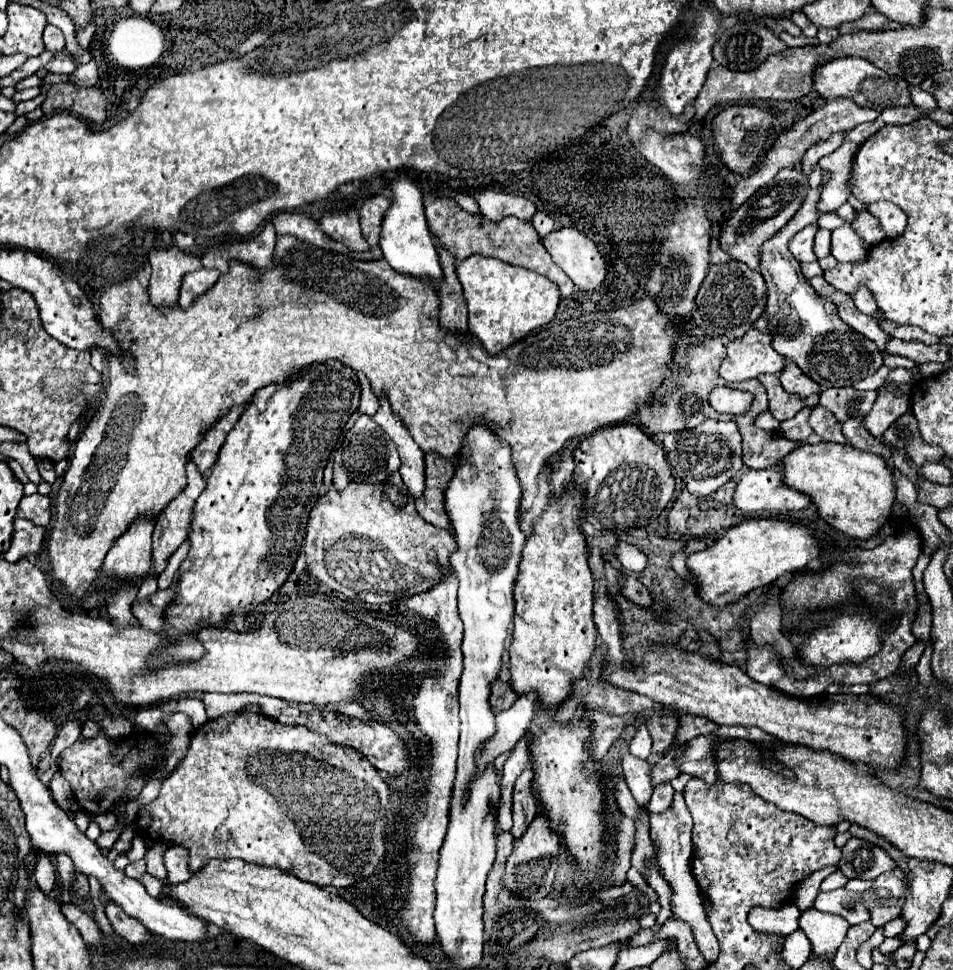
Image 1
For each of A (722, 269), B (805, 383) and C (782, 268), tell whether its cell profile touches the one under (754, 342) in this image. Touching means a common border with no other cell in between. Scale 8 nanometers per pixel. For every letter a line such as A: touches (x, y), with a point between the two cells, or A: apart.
A: touches (740, 336)
B: touches (782, 368)
C: touches (774, 347)

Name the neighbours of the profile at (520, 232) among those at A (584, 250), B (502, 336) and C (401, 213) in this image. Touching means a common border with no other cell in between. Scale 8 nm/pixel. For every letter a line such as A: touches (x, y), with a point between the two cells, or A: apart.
A: touches (557, 265)
B: touches (516, 265)
C: touches (426, 220)

